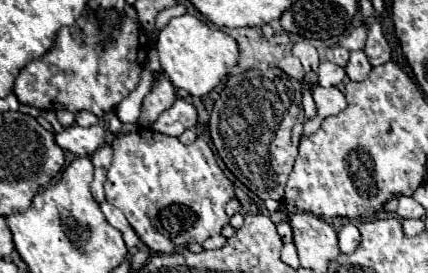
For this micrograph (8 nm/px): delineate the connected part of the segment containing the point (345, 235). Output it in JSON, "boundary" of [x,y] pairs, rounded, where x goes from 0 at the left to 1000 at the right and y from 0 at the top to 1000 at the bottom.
{"boundary":[[[811,810],[801,817],[801,832],[792,839],[792,919],[797,927],[825,927],[843,890],[843,861],[829,832],[829,817]]]}

